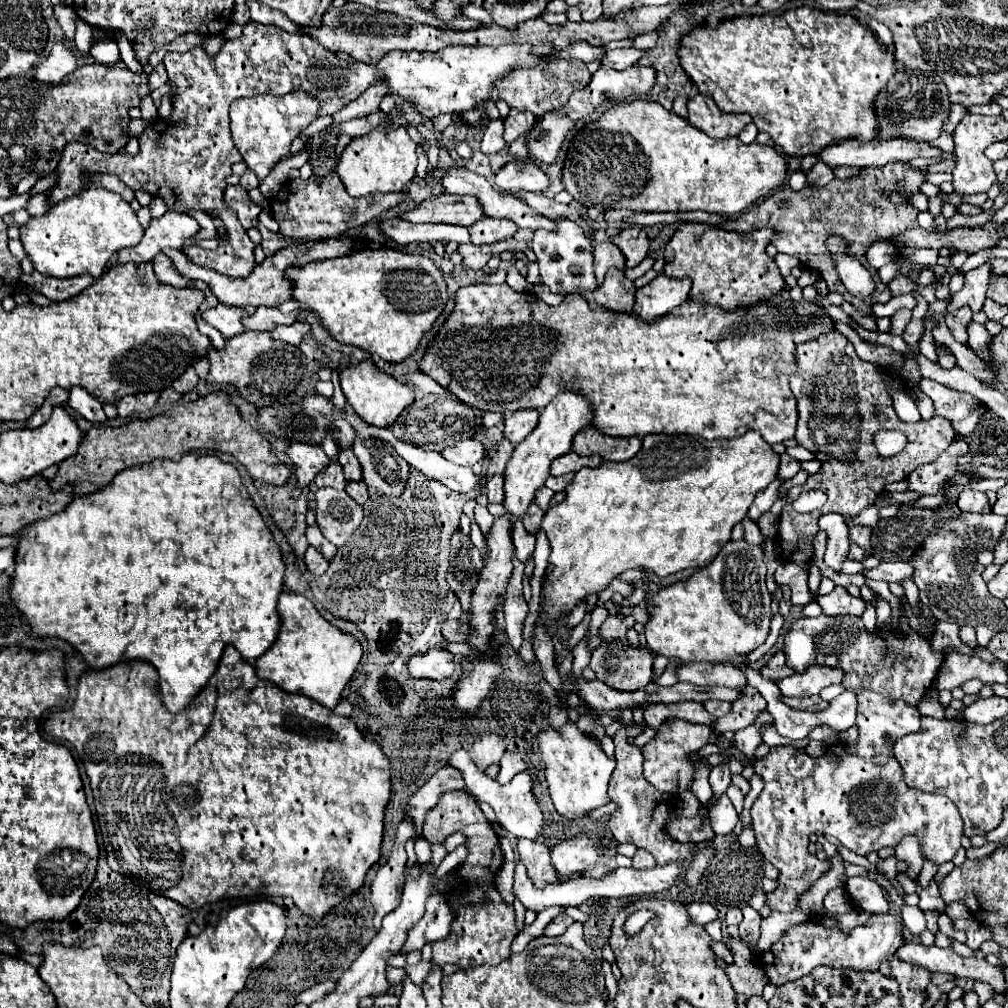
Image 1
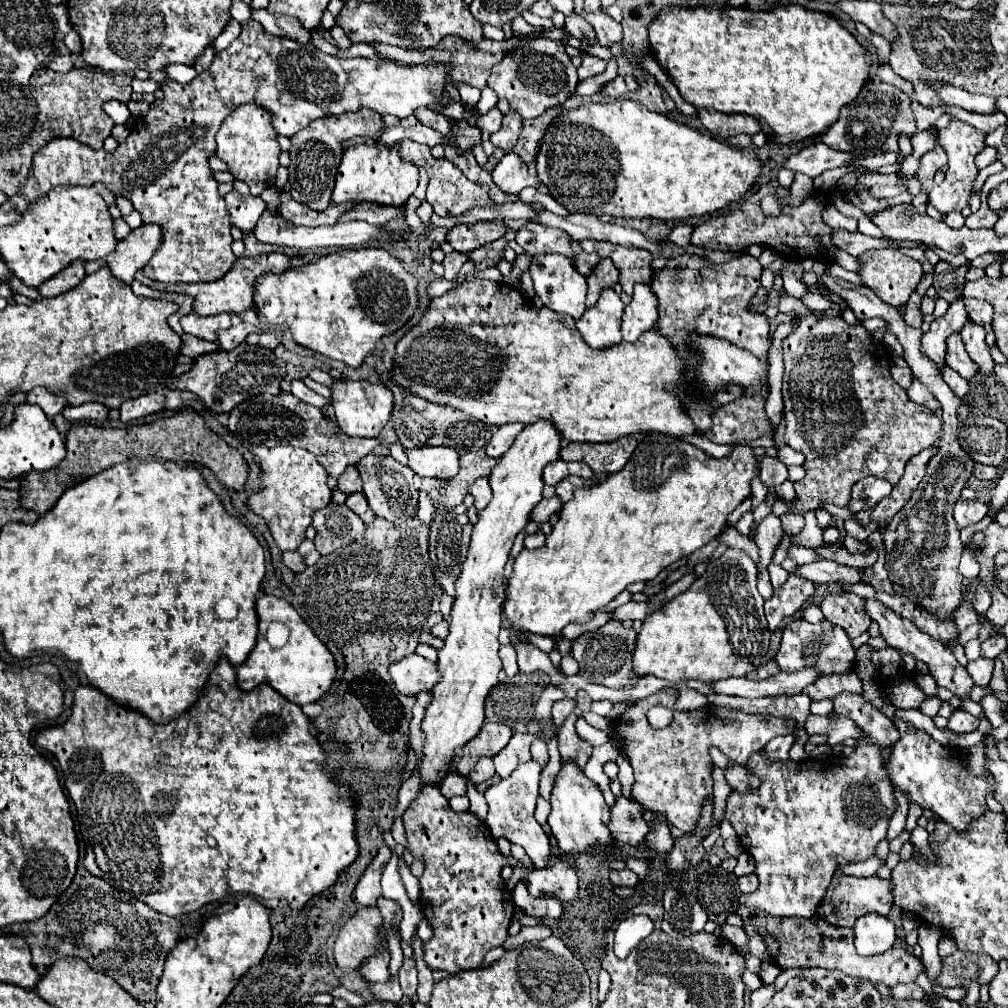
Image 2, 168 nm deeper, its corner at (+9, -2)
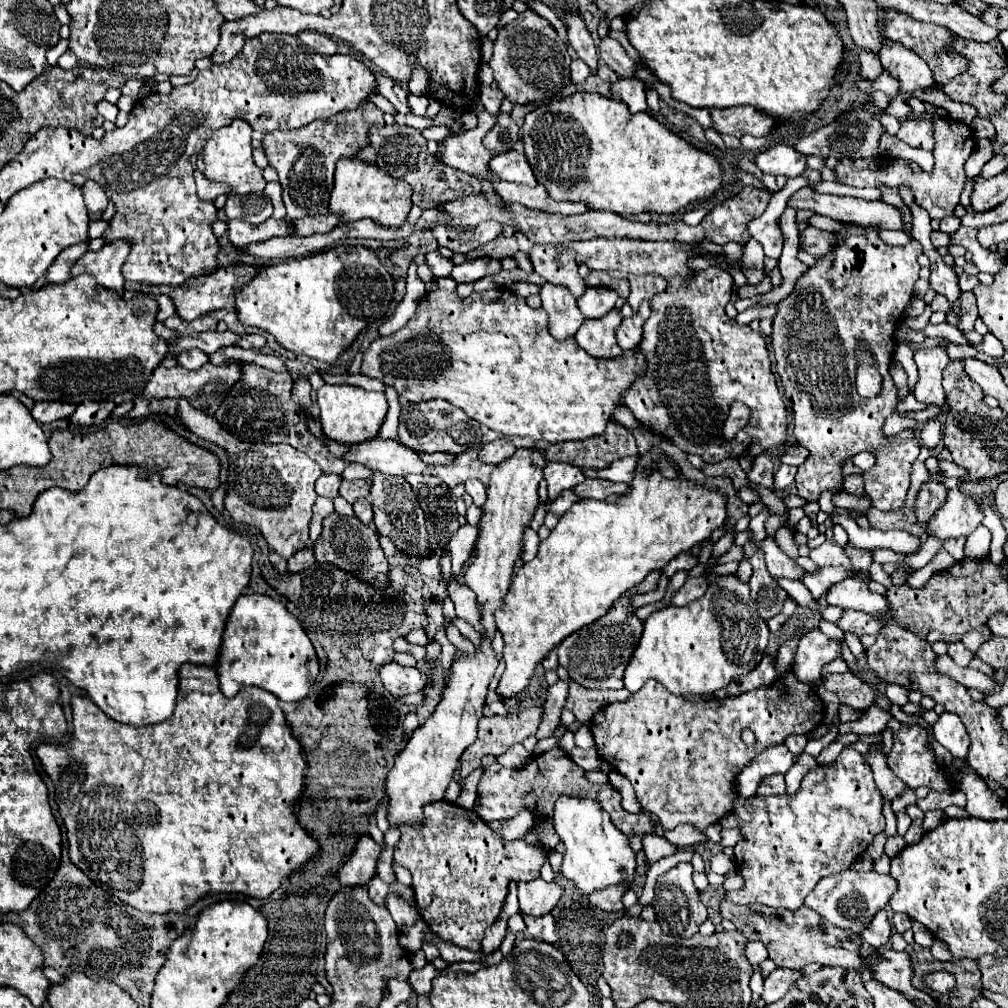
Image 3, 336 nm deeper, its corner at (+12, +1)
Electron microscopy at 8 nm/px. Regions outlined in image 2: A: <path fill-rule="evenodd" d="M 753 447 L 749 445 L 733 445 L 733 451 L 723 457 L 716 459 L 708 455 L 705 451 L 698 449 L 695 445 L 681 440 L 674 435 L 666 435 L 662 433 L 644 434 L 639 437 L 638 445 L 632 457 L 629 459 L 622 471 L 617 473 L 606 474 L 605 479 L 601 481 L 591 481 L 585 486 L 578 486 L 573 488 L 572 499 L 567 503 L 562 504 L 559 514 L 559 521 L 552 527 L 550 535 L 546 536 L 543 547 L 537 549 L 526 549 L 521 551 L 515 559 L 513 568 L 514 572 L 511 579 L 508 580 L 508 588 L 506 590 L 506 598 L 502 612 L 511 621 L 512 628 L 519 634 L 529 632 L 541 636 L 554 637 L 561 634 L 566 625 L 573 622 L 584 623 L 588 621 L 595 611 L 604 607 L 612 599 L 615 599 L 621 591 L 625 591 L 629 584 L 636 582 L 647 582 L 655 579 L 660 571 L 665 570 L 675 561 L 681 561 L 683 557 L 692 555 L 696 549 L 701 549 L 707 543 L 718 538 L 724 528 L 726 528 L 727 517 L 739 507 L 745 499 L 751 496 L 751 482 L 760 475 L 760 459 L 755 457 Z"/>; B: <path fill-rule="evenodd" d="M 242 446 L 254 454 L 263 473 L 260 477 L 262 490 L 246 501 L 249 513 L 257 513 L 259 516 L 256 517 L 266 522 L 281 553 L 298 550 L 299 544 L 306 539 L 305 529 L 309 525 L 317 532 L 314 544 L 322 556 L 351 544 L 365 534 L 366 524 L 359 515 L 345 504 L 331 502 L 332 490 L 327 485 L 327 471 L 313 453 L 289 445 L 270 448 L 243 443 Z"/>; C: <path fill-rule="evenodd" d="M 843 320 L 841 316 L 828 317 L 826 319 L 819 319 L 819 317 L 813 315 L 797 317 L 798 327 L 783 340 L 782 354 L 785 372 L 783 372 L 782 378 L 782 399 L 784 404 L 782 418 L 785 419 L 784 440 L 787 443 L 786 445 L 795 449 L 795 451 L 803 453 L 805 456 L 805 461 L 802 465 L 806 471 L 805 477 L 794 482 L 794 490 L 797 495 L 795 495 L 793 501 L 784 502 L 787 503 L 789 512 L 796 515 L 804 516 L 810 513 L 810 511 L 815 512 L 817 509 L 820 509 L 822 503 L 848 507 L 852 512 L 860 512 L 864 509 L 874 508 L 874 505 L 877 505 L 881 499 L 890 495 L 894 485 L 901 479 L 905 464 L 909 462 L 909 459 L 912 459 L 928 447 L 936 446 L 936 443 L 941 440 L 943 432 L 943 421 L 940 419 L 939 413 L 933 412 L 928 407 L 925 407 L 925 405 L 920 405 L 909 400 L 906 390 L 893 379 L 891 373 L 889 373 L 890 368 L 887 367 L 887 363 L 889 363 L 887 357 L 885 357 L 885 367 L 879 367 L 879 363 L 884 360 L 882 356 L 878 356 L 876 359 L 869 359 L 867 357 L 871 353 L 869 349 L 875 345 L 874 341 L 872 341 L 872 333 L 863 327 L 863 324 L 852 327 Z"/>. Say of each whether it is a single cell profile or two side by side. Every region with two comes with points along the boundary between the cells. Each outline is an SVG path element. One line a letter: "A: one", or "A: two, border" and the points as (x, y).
A: one
B: two, border (330, 502), (312, 513), (311, 524)
C: two, border (893, 485), (887, 479), (879, 476), (865, 476), (852, 487), (848, 506)

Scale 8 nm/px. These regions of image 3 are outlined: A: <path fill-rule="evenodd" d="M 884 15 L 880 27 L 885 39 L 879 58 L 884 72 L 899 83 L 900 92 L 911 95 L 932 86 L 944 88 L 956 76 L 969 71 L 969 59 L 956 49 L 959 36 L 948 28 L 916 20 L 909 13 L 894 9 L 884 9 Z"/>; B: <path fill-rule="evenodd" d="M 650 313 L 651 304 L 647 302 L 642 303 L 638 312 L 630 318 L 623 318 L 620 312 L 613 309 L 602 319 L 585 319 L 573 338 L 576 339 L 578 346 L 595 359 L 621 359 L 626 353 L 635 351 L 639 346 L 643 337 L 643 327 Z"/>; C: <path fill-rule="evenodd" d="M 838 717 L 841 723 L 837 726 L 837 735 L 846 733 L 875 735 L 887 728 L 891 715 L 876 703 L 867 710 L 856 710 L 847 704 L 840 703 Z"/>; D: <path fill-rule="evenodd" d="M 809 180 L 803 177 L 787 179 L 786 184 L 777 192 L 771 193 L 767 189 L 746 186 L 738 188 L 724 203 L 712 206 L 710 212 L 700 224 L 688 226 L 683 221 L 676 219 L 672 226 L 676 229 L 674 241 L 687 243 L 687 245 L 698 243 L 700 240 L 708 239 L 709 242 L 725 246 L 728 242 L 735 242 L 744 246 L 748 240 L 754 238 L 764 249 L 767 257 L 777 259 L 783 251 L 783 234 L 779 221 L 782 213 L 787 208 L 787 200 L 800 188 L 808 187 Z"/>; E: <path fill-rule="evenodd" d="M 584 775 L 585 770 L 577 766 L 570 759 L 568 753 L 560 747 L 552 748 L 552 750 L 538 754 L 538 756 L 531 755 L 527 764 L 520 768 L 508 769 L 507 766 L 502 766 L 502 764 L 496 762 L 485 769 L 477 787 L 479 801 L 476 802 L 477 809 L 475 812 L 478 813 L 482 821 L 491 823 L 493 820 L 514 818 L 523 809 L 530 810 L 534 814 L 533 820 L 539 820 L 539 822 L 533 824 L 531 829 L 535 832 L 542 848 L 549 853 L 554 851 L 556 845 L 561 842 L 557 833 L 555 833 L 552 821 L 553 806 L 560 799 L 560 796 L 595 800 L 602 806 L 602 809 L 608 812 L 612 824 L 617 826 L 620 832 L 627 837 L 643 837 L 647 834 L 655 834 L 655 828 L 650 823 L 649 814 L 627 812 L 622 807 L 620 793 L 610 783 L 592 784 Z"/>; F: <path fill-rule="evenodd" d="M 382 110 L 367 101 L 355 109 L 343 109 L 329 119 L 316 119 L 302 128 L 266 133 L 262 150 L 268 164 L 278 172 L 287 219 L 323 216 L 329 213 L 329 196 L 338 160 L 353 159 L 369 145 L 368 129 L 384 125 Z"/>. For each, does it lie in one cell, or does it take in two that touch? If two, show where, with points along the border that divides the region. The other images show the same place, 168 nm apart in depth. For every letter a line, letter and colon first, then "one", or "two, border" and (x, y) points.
A: two, border (885, 39), (888, 38), (914, 51), (929, 68), (930, 77), (936, 85)
B: two, border (623, 318), (615, 330), (615, 337), (616, 342), (626, 352)
C: two, border (865, 711), (855, 721), (841, 723)
D: two, border (772, 193), (765, 209), (746, 227), (751, 237)
E: one
F: one

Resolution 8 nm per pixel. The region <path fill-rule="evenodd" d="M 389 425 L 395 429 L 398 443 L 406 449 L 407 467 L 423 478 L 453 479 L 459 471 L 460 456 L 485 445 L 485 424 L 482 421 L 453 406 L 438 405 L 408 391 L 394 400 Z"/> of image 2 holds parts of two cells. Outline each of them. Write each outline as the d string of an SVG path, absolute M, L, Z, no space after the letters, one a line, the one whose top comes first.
M408 391L402 393L398 400L394 400L389 425L393 426L399 438L398 443L406 450L445 445L453 447L461 456L467 451L477 451L485 445L485 424L482 421L473 419L453 406L438 405Z
M426 446L406 450L407 467L420 477L453 479L460 467L459 452L450 446Z

